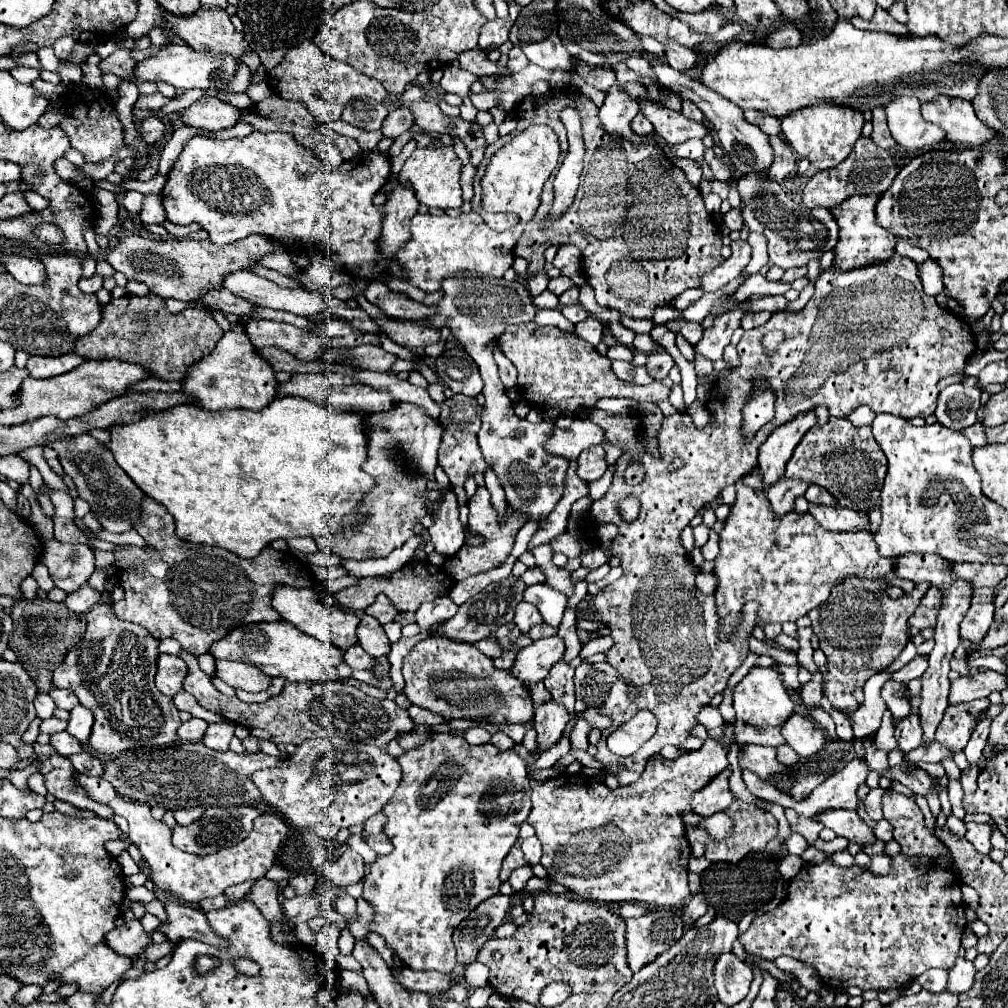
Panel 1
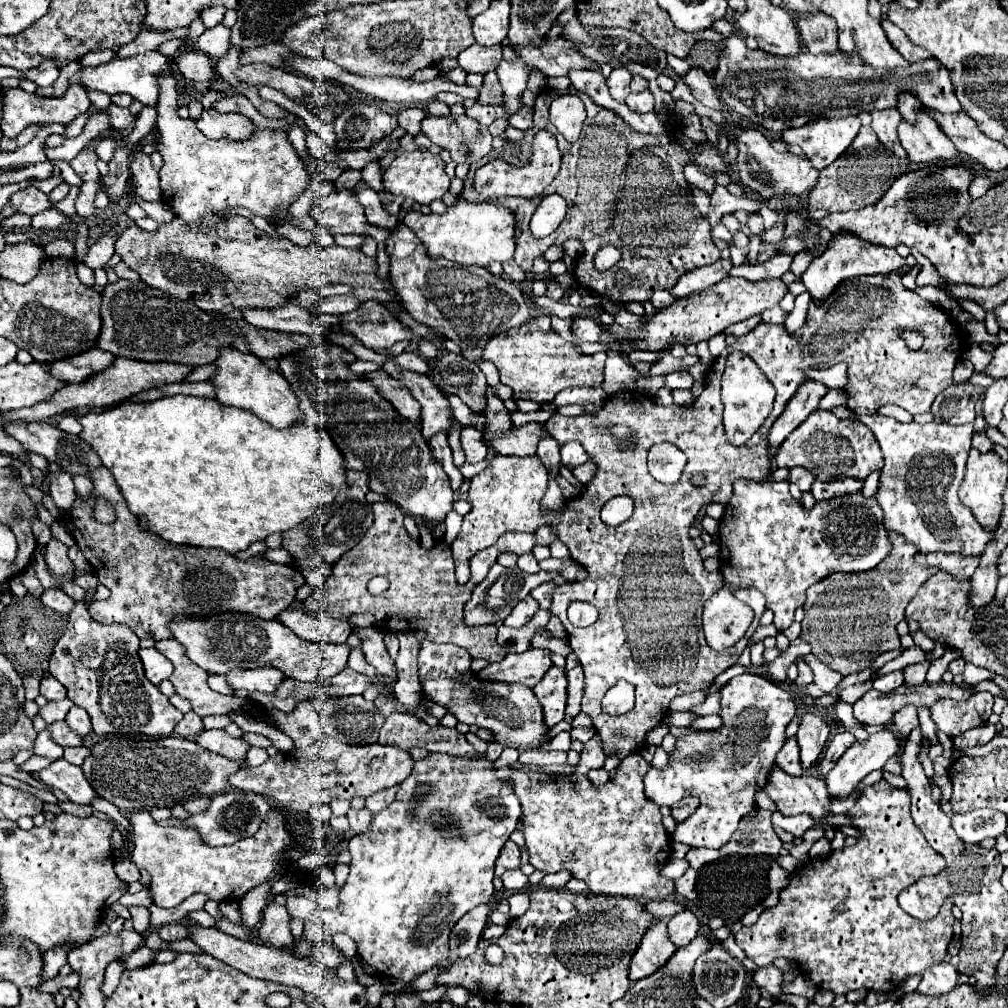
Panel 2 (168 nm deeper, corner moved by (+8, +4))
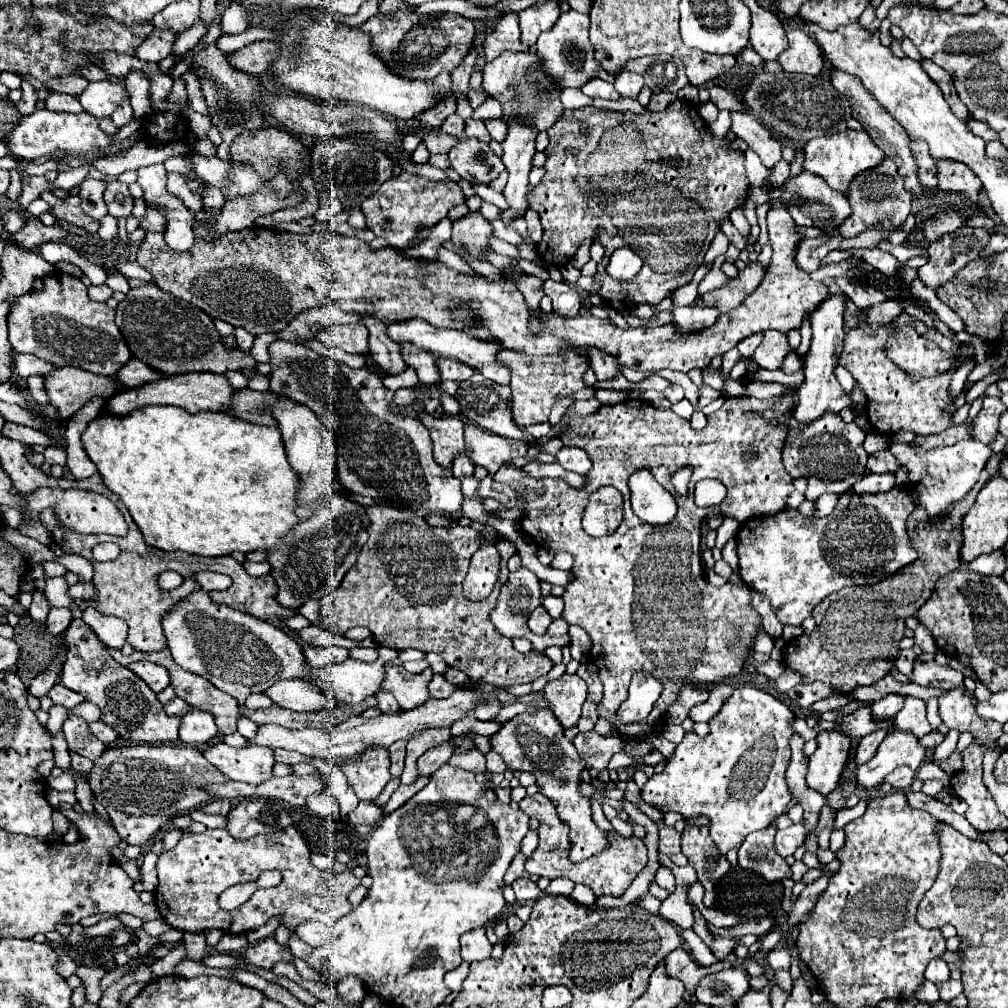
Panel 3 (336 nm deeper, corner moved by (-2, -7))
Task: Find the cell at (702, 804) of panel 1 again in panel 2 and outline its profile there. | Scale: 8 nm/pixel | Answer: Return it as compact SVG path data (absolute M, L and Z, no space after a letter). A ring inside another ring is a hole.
M684 797L682 801L678 801L676 805L672 805L672 817L674 817L674 821L684 821L686 817L690 817L696 809L698 809L698 805L700 805L700 801L696 801L698 797Z

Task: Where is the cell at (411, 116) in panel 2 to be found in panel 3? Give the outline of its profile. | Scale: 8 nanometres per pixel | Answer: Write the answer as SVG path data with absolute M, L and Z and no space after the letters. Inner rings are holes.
M436 128L436 130L428 130L424 134L424 144L434 154L448 154L450 152L450 146L454 148L458 144L458 138L456 136L450 136L450 134L444 134L444 132L440 132Z

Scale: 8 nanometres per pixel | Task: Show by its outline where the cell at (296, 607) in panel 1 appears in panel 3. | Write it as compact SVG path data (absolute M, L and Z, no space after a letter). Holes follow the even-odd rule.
M302 646L302 652L306 656L306 664L310 668L326 668L338 662L344 662L348 658L346 648L312 648L312 646Z

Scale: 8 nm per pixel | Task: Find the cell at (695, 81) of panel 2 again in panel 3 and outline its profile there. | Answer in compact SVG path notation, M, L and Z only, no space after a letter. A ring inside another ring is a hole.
M732 114L732 132L742 138L762 160L766 168L774 168L780 162L780 140L752 114Z

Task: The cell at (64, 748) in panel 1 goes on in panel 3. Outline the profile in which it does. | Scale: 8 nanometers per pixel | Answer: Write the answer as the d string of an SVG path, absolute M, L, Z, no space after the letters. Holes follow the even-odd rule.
M70 714L62 726L68 748L80 756L96 760L104 752L104 744L90 732L88 722L76 714Z

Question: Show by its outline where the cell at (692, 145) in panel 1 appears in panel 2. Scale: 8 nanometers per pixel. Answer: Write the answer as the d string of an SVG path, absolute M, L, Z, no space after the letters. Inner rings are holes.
M612 69L610 77L606 79L606 85L610 89L612 99L626 101L628 93L630 93L630 79L632 79L632 75L626 69Z

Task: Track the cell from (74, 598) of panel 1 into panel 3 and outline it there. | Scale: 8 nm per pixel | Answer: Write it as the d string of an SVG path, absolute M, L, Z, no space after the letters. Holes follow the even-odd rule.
M50 608L46 630L50 634L64 634L66 628L70 626L70 622L72 622L70 608Z

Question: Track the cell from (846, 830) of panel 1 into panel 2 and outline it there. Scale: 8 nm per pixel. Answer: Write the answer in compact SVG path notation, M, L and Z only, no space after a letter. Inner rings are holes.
M772 765L764 791L776 803L782 815L810 815L822 821L830 815L830 801L826 797L824 781L818 777L792 777L778 765Z

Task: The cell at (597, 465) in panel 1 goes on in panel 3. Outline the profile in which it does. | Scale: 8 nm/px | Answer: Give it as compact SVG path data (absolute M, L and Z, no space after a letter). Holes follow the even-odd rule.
M562 446L562 450L556 454L556 462L562 468L578 474L586 474L590 470L590 458L582 448L574 448L574 446Z

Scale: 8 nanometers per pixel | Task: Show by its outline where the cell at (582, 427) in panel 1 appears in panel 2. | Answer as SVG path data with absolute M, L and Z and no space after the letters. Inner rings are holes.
M526 423L516 427L508 437L492 437L492 447L500 455L514 455L514 457L530 457L534 455L538 441L548 435L544 423Z

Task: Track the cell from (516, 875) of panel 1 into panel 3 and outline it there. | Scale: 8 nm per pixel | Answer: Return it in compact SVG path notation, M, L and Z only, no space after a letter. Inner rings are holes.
M524 878L514 880L514 882L512 882L512 888L514 888L516 898L518 898L520 902L534 902L534 900L538 900L540 894L542 894L542 890L536 886L536 882L524 880Z

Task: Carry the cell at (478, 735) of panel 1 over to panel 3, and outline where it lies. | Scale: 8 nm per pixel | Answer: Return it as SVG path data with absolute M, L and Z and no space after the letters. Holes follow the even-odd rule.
M490 750L490 752L486 754L486 768L488 768L490 774L504 774L506 764L504 764L504 760L502 760L502 756L500 756L498 752Z

